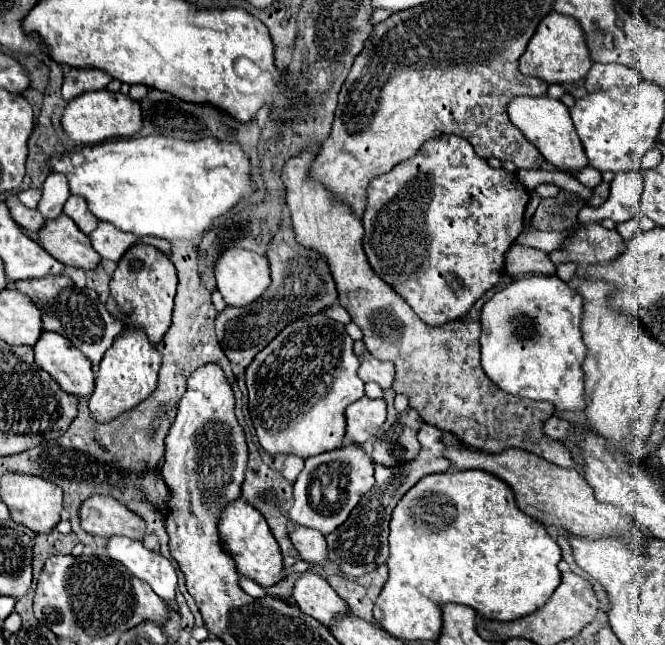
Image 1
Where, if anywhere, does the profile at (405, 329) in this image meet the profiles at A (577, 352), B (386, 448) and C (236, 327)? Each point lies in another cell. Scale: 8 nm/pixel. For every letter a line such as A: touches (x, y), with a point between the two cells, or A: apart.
A: touches (497, 384)
B: touches (418, 413)
C: touches (317, 252)

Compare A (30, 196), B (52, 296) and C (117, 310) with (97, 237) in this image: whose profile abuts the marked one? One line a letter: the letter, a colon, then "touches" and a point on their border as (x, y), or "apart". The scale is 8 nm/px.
A: apart
B: apart
C: touches (128, 250)

